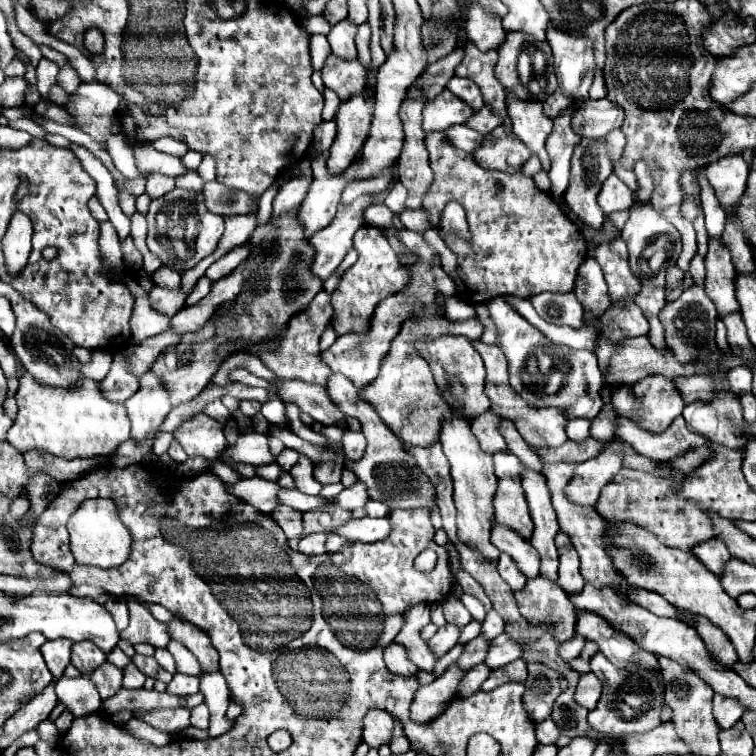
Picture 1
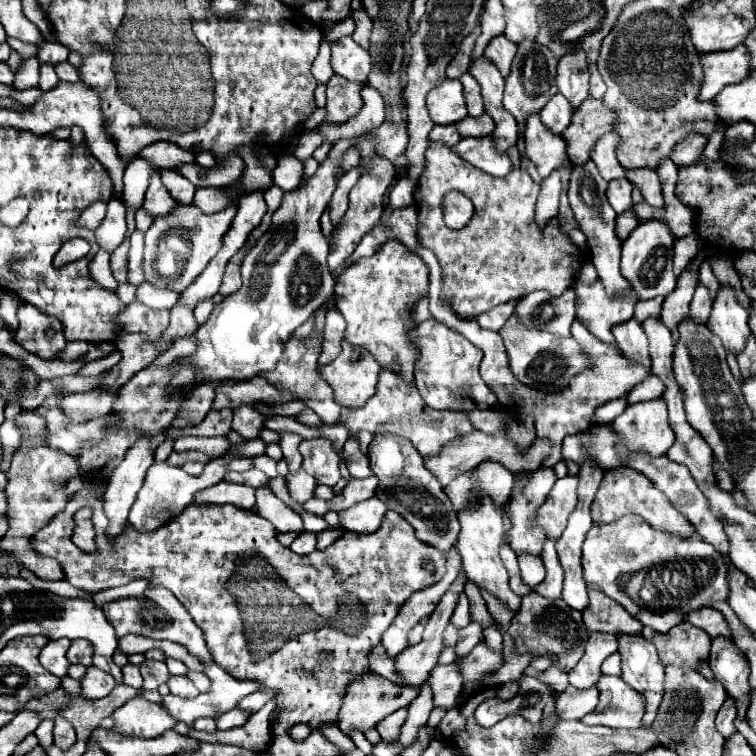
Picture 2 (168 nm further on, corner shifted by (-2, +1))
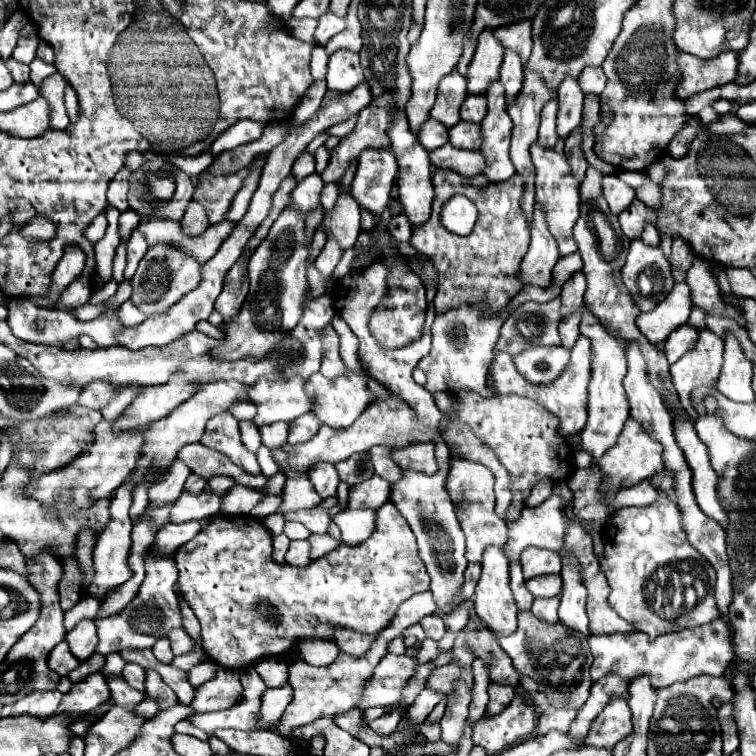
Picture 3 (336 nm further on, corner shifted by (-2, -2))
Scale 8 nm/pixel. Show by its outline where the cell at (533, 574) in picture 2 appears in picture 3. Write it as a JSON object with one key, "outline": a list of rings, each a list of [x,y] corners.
{"outline":[[[538,576],[526,582],[534,598],[552,598],[562,592],[562,576]]]}

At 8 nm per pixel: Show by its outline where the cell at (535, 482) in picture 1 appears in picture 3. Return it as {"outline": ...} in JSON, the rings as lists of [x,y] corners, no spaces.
{"outline":[[[550,598],[550,600],[534,600],[532,604],[532,614],[538,618],[538,620],[544,620],[548,624],[556,624],[558,622],[558,604],[560,604],[560,598]]]}

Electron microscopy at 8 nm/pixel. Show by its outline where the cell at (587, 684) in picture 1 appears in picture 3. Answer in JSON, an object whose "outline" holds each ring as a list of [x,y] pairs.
{"outline":[[[546,708],[540,714],[538,720],[538,734],[548,734],[550,730],[560,730],[560,732],[568,732],[572,720],[576,716],[576,710],[566,710],[566,708]]]}

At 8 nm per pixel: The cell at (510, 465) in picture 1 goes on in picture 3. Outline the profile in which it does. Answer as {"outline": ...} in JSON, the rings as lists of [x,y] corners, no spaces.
{"outline":[[[528,548],[526,552],[522,552],[520,562],[522,562],[522,570],[524,570],[526,580],[536,578],[536,576],[544,576],[544,574],[560,574],[560,570],[562,570],[560,556],[550,550]]]}

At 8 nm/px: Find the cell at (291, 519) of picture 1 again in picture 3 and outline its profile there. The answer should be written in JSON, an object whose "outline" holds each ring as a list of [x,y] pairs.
{"outline":[[[286,522],[284,526],[284,534],[290,538],[290,540],[306,540],[310,536],[308,528],[300,522]]]}

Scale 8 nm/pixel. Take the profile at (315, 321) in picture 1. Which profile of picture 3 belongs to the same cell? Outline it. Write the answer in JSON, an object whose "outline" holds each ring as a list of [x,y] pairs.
{"outline":[[[290,378],[282,382],[258,380],[248,388],[248,398],[258,410],[252,420],[256,426],[272,424],[278,420],[292,422],[312,408],[310,398],[304,392],[302,378]]]}

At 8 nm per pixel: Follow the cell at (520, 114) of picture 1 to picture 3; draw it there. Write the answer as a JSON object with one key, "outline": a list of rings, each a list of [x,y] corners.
{"outline":[[[532,144],[532,162],[536,166],[536,202],[542,206],[546,224],[550,234],[556,238],[560,256],[574,254],[578,250],[576,240],[572,236],[572,228],[580,218],[580,196],[578,196],[578,180],[574,180],[570,166],[566,164],[566,156],[558,148],[542,148],[540,144]]]}

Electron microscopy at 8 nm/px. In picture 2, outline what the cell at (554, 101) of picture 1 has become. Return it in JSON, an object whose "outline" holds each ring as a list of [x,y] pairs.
{"outline":[[[556,93],[548,103],[546,107],[540,111],[540,119],[544,125],[548,125],[552,129],[552,133],[560,135],[568,125],[570,125],[570,119],[572,119],[572,105],[566,101],[564,95]]]}

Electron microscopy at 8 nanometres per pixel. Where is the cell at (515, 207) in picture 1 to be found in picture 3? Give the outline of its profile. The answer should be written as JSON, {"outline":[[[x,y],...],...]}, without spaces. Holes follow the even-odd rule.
{"outline":[[[436,170],[432,182],[436,186],[432,216],[424,226],[412,230],[410,244],[438,268],[438,294],[434,298],[436,312],[446,312],[462,302],[486,302],[494,310],[504,308],[520,290],[520,280],[508,276],[518,272],[530,242],[530,230],[520,208],[524,192],[522,178],[514,174],[510,180],[494,184],[486,182],[482,176],[464,180],[464,176],[458,176],[456,172]],[[456,194],[464,194],[478,208],[478,220],[470,236],[456,236],[440,222],[442,206]]]}

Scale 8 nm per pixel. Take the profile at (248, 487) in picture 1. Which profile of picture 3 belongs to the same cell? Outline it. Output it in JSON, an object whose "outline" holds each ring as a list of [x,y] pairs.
{"outline":[[[182,492],[182,496],[174,502],[174,506],[170,510],[170,522],[182,524],[182,522],[214,516],[220,510],[220,502],[222,502],[222,498],[212,492],[202,492],[200,496]]]}

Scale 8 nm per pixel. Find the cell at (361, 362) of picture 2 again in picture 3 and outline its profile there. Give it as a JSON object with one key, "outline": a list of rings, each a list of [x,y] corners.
{"outline":[[[348,372],[346,376],[340,376],[336,380],[326,380],[322,374],[314,374],[314,376],[310,376],[310,380],[306,382],[304,388],[312,400],[312,412],[316,414],[320,424],[326,424],[336,430],[342,430],[342,428],[348,428],[350,424],[354,424],[354,420],[366,410],[368,402],[372,400],[372,394],[370,394],[368,386],[364,384],[364,378],[354,372]]]}

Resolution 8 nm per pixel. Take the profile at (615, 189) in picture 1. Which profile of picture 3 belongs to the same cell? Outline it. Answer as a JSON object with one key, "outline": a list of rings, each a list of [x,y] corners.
{"outline":[[[604,176],[602,178],[602,194],[610,206],[610,212],[616,216],[620,212],[624,212],[630,206],[630,202],[634,200],[634,188],[624,184],[618,176]]]}

